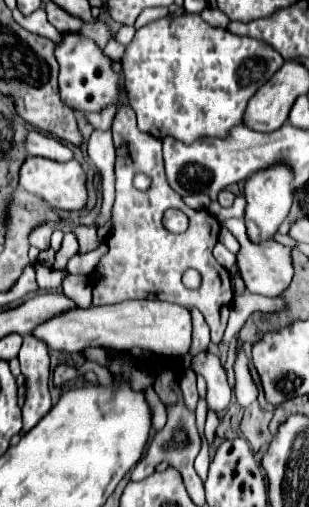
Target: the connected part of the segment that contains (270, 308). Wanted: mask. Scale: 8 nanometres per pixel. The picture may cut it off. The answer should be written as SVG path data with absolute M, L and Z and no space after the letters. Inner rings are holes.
M244 293L244 295L236 295L232 301L232 309L230 309L230 321L226 327L226 335L224 341L230 341L240 329L242 323L254 313L254 311L262 311L262 313L280 313L286 309L286 301L282 297L270 299L270 297L260 297L260 295L252 295L252 293Z

